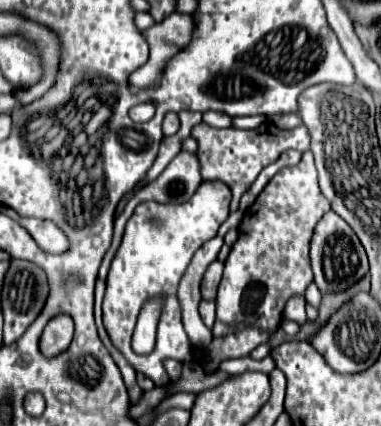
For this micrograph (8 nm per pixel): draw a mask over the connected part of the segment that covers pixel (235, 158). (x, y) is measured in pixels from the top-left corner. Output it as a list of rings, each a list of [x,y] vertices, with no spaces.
[[[205,122],[197,124],[191,130],[191,136],[199,142],[199,150],[197,150],[197,158],[201,160],[201,170],[205,180],[221,180],[225,182],[231,192],[233,192],[233,200],[231,200],[231,210],[239,208],[239,198],[243,196],[243,192],[253,184],[253,180],[257,178],[257,174],[269,166],[271,162],[275,162],[281,152],[295,148],[299,152],[309,150],[309,130],[305,130],[305,126],[293,128],[293,130],[281,130],[275,124],[263,124],[261,128],[255,130],[239,130],[239,128],[225,128],[225,130],[217,130],[207,126]]]

